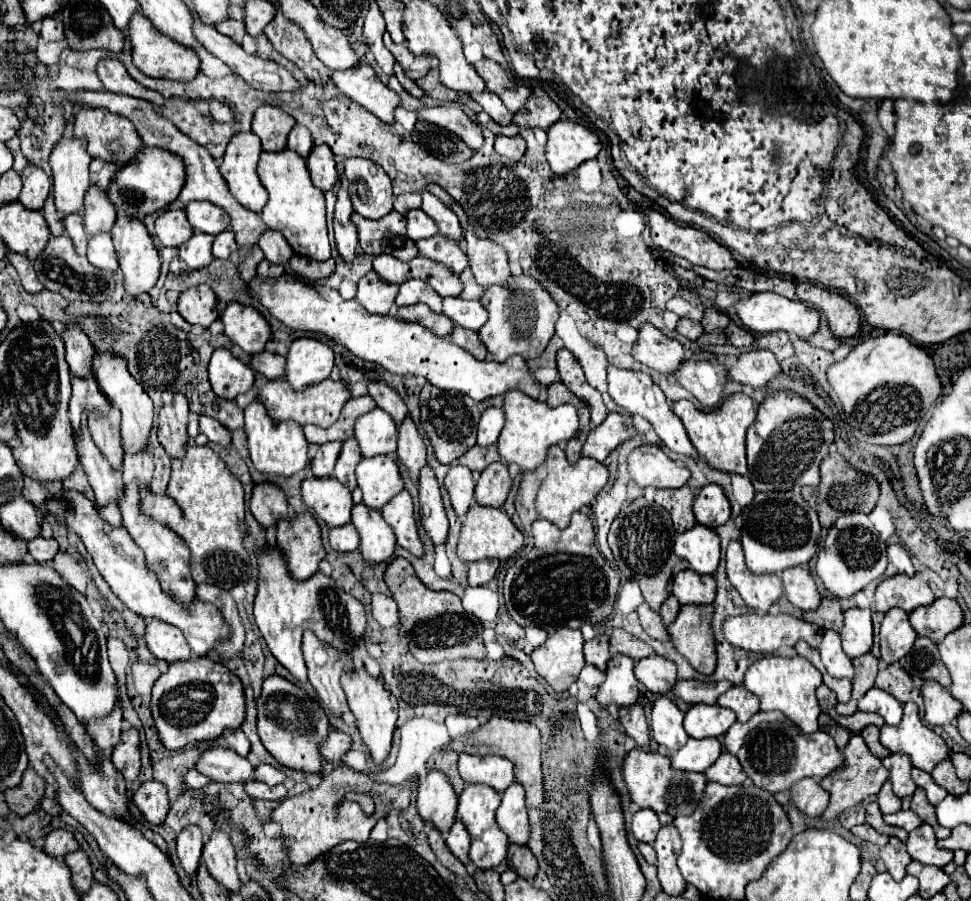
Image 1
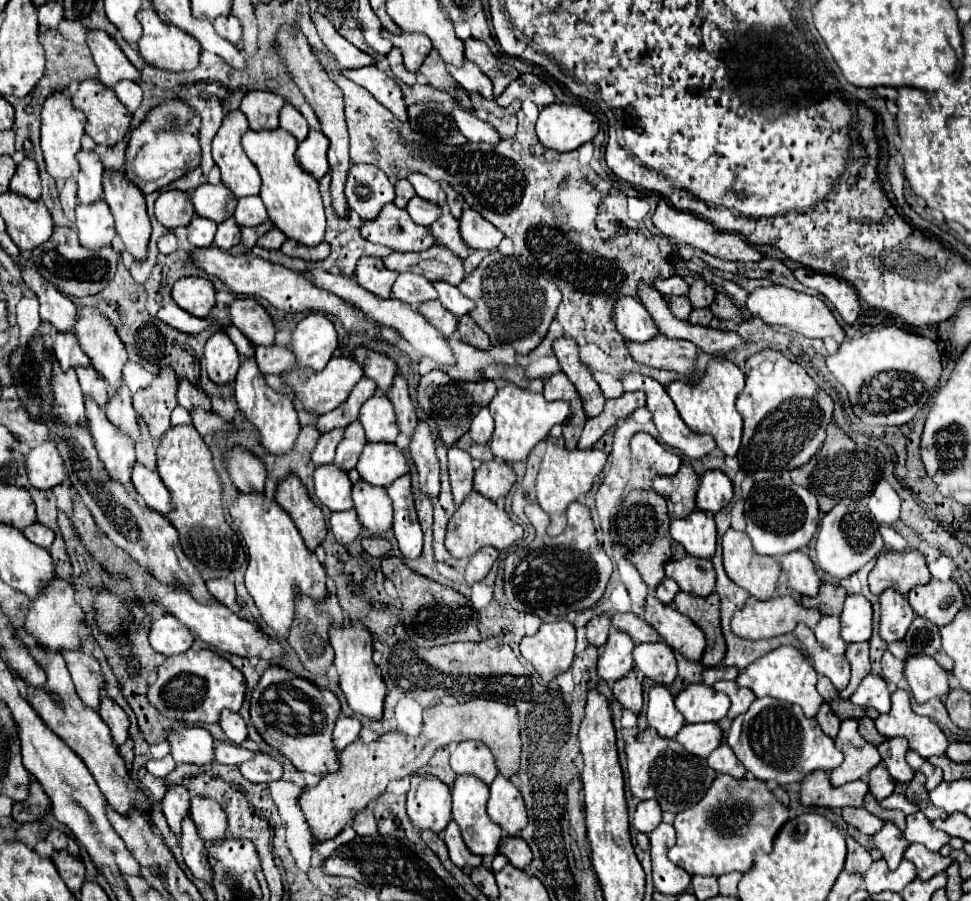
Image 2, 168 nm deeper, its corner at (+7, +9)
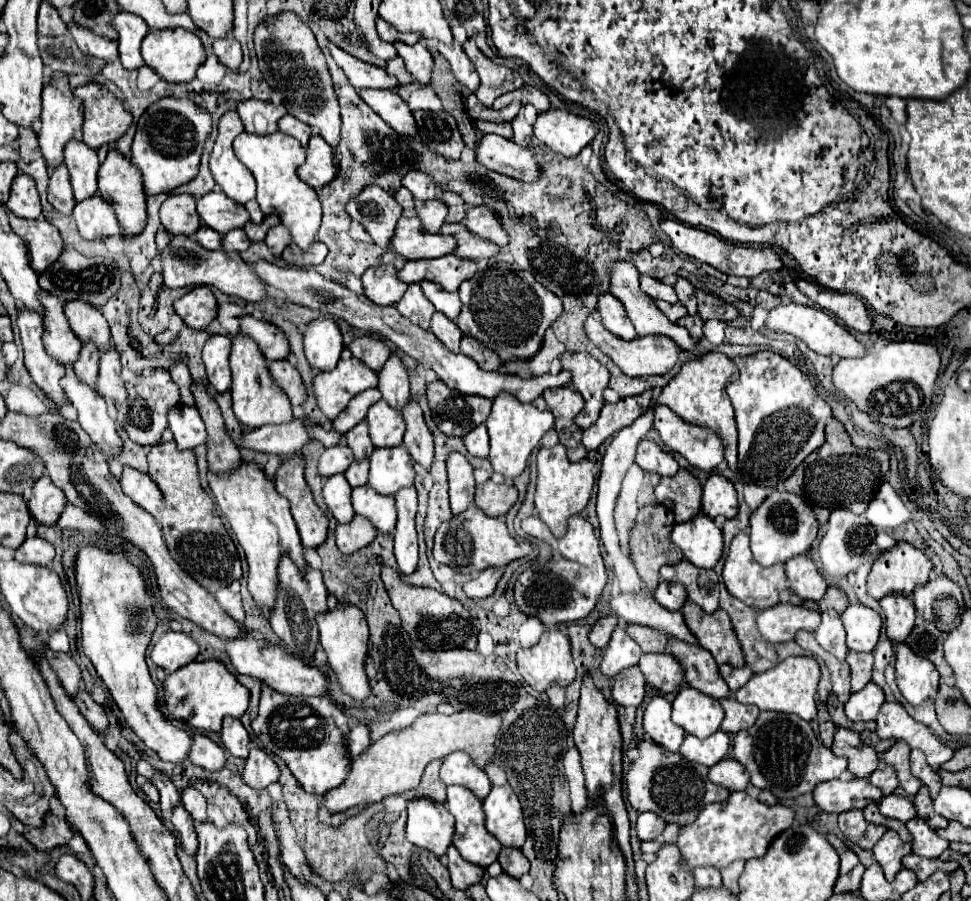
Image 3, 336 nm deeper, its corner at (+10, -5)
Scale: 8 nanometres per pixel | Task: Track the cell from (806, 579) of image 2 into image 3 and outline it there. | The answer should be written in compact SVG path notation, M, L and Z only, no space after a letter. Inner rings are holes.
M808 554L794 556L786 562L786 576L788 576L788 588L794 590L802 598L820 600L828 588L826 580L818 572L816 564L810 560Z

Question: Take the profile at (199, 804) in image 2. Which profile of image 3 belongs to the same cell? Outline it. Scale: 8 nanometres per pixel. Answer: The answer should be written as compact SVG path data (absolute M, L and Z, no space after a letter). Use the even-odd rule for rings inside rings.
M188 786L188 788L182 790L180 796L182 796L182 806L190 812L192 818L196 818L196 820L206 820L208 818L206 816L206 798L196 788Z

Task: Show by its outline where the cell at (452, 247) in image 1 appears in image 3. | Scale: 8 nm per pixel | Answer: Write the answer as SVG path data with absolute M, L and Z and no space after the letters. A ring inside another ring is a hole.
M444 224L442 232L452 234L458 240L454 254L460 258L470 258L478 262L482 258L492 258L502 252L496 244L490 244L490 240L482 240L480 236L474 236L464 224Z

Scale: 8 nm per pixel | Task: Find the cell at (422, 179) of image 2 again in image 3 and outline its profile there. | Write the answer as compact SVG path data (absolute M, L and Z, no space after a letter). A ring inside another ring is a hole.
M410 170L402 178L402 184L414 194L414 198L420 198L420 200L436 198L436 184L434 184L434 180L430 180L430 176L426 176L426 172Z

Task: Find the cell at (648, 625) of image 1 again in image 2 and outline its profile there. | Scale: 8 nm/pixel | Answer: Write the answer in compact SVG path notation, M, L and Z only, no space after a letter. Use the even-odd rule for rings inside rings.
M647 596L643 620L653 626L659 636L685 658L695 662L701 658L701 650L705 650L703 632L673 606L663 606L657 598Z

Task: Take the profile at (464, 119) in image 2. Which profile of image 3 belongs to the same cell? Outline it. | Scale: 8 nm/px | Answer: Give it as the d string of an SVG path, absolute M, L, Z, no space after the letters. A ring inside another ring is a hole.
M486 134L476 146L476 160L494 172L502 172L514 180L534 182L540 178L540 166L534 154L518 146L514 140L498 134Z

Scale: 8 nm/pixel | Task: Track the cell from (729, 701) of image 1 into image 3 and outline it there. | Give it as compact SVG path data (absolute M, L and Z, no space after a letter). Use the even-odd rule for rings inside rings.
M722 698L720 704L724 708L724 720L722 720L720 730L728 732L728 734L736 734L740 730L750 728L754 724L754 720L758 718L758 714L760 714L760 710L756 706L740 704L734 698Z

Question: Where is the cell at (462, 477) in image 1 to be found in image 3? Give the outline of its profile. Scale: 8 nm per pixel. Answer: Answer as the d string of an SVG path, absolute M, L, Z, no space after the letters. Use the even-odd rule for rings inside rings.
M454 452L448 456L448 482L450 482L450 508L452 514L464 512L474 500L474 468L466 460L466 456Z

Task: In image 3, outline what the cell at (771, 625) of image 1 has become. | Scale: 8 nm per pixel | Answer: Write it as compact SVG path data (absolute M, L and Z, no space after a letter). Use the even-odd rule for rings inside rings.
M776 604L758 614L758 630L764 640L776 644L796 636L798 630L814 632L820 624L820 612L794 604Z

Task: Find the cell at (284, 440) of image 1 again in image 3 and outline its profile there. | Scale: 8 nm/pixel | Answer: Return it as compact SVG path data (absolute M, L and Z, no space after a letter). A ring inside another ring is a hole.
M234 334L232 336L232 350L230 350L230 368L232 368L232 398L234 398L234 414L236 418L248 426L248 428L260 428L266 424L282 424L292 418L292 408L288 396L274 384L268 362L262 356L258 344L244 336Z

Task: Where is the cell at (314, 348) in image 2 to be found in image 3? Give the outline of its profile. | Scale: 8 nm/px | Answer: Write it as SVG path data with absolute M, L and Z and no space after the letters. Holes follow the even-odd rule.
M320 316L304 330L306 360L314 370L332 370L344 350L342 334L334 318Z

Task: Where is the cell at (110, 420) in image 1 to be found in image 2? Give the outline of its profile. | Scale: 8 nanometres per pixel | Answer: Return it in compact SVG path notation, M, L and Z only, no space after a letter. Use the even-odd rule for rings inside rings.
M89 366L89 368L77 368L77 378L79 378L83 394L93 398L97 402L97 406L101 406L101 410L105 410L109 394L107 394L107 382L101 378L101 374L97 374Z

